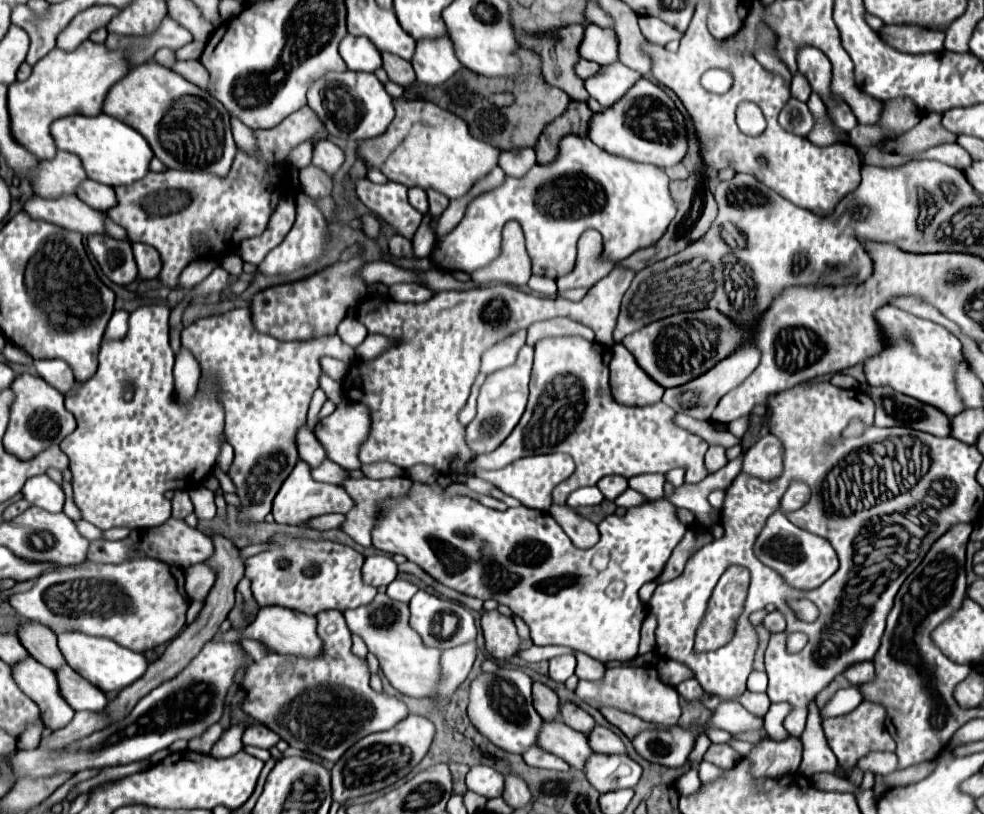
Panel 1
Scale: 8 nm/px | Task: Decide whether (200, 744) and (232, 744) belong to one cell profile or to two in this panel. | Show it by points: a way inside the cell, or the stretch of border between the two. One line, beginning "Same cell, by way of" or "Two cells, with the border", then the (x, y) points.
Two cells, with the border (210, 754), (213, 744), (216, 744), (219, 741), (219, 738), (221, 737), (221, 734), (223, 734), (224, 730)

